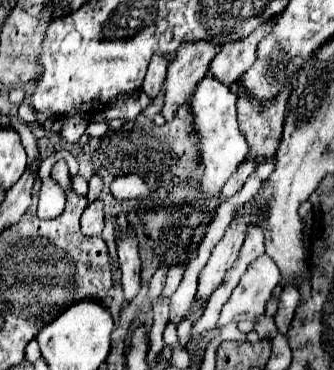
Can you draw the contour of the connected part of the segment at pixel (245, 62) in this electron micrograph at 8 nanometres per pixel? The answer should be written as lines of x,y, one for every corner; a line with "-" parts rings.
264,23
264,27
258,27
248,39
240,43
224,43
224,47
214,55
210,61
208,73
224,85
232,85
256,59
256,45
266,35
266,31
272,29
272,23

